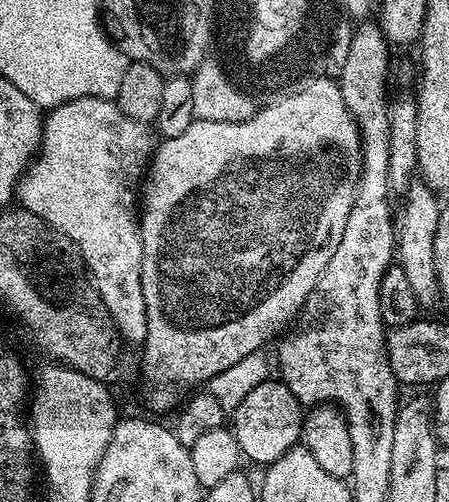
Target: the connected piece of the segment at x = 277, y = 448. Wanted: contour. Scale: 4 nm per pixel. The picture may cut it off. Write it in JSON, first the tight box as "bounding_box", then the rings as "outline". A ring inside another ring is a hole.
{"bounding_box":[231,378,303,466],"outline":[[[268,378],[255,386],[237,409],[231,412],[231,431],[239,442],[241,455],[246,461],[251,460],[254,465],[267,466],[275,462],[275,458],[283,458],[287,450],[298,447],[301,440],[301,422],[303,419],[303,405],[297,401],[295,394],[279,378]]]}

